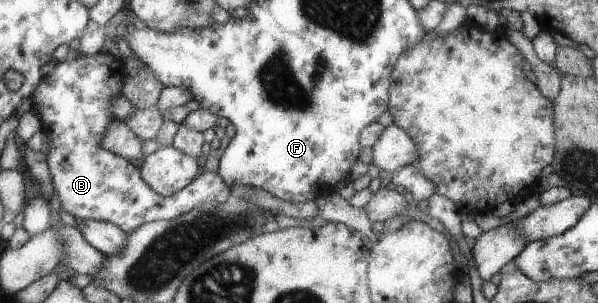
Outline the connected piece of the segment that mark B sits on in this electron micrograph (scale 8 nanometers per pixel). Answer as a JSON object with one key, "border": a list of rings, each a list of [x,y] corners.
{"border":[[[105,53],[81,55],[75,60],[59,62],[54,70],[44,77],[33,94],[35,104],[32,111],[39,116],[42,128],[48,132],[50,138],[52,149],[47,155],[53,182],[62,198],[63,208],[75,218],[106,220],[120,226],[126,232],[131,232],[131,229],[151,221],[173,220],[183,213],[188,213],[198,204],[227,200],[231,194],[230,186],[215,172],[200,174],[185,189],[172,194],[171,197],[163,197],[139,176],[139,170],[129,159],[125,160],[103,146],[108,126],[114,119],[111,114],[111,102],[121,95],[121,84],[127,76],[124,63],[119,57]]]}

